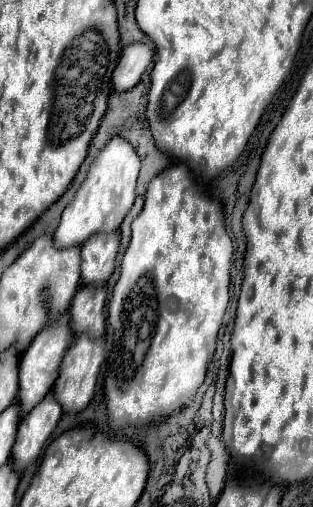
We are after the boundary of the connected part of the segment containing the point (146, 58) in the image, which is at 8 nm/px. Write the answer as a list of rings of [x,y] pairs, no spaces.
[[[132,43],[122,49],[120,63],[112,75],[112,83],[116,91],[128,91],[138,85],[142,73],[148,69],[152,61],[152,49],[146,43]]]

